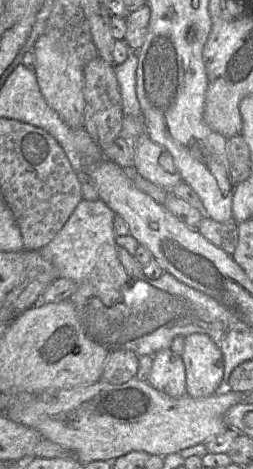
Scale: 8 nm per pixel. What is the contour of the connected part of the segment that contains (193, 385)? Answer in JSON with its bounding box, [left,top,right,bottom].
[182,334,224,398]

